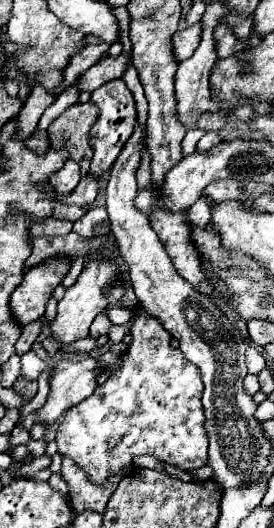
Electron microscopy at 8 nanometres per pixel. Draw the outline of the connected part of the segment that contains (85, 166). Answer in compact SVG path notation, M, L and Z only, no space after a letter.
M77 102L69 106L57 120L51 122L49 126L49 138L55 146L65 146L71 154L71 160L79 162L81 174L89 174L89 164L91 164L91 144L89 144L89 132L91 124L95 124L99 112L95 104L89 102Z

